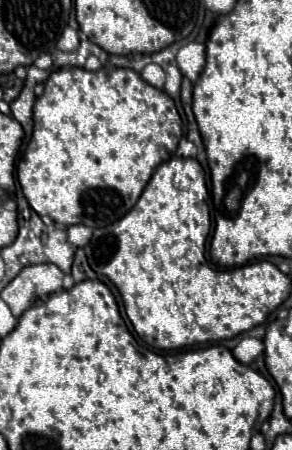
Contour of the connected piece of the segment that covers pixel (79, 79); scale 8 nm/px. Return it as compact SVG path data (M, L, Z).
M65 67L65 69L57 69L49 75L49 79L45 81L45 89L43 95L35 101L33 107L33 137L25 149L21 159L17 163L17 180L23 189L23 195L27 197L29 205L33 207L35 213L39 213L41 217L51 217L55 223L61 225L75 225L75 223L83 223L87 227L105 227L109 223L113 223L115 219L119 219L121 215L125 215L139 199L141 191L145 189L145 185L151 179L151 173L155 171L155 167L167 159L171 159L175 155L177 143L183 135L181 131L181 117L177 113L175 103L171 101L171 97L167 97L165 91L155 89L153 85L145 83L141 79L139 73L135 73L133 69L119 69L119 67L101 67L99 71L87 71L81 67Z

